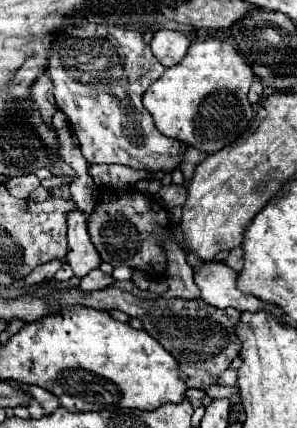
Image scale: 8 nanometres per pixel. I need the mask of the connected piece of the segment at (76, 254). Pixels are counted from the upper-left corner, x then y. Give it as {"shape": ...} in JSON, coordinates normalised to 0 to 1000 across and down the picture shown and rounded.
{"shape":[[[263,486],[229,495],[229,593],[222,612],[263,650],[337,621],[337,598],[290,542],[290,500]]]}

